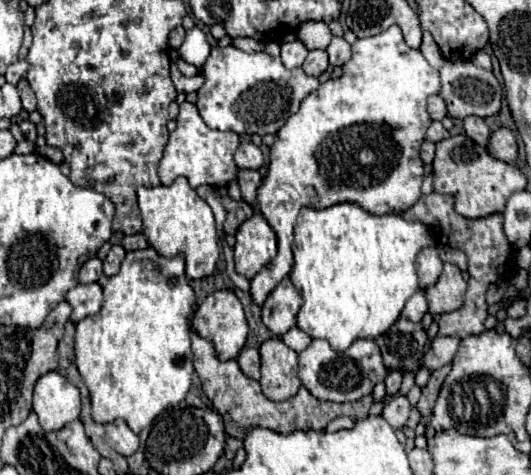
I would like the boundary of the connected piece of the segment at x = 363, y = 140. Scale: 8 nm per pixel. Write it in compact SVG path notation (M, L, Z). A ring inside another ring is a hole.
M390 26L376 36L354 42L352 58L342 66L342 76L320 84L316 92L302 100L300 110L276 132L276 142L270 148L268 174L258 188L258 208L278 236L278 254L250 280L250 296L256 306L262 306L272 288L290 274L294 226L302 206L326 208L338 202L356 202L364 210L380 216L388 212L398 214L416 204L424 178L420 144L432 122L426 110L426 100L438 90L438 72L426 62L420 50L406 46L398 26Z

